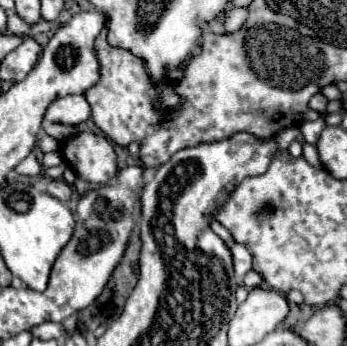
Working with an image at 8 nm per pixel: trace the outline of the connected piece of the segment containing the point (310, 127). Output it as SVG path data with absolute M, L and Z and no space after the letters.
M321 114L319 120L315 120L315 122L303 122L303 124L301 124L301 134L303 134L303 138L305 138L309 144L315 144L323 128L325 128L325 116Z

